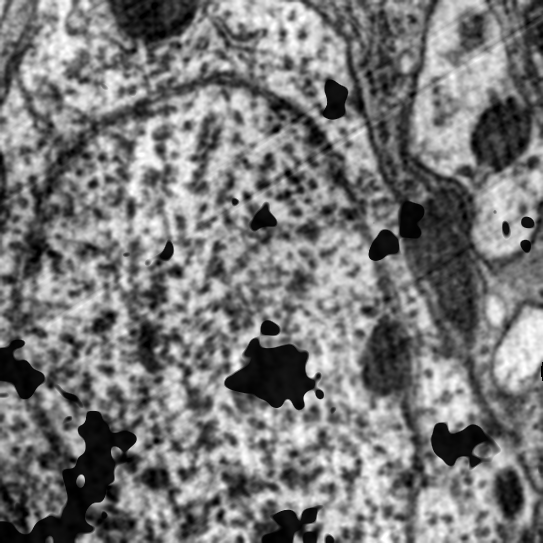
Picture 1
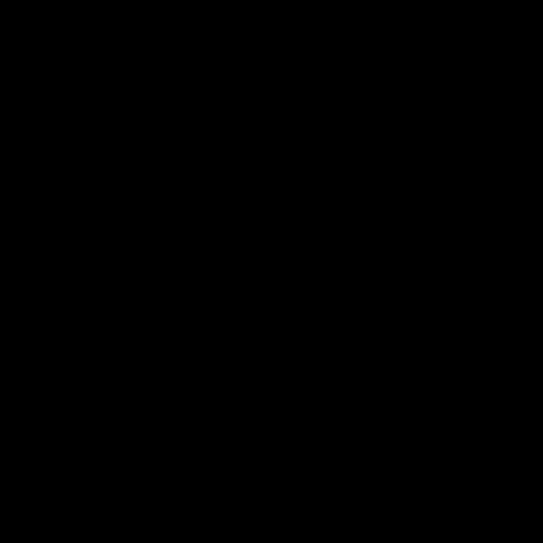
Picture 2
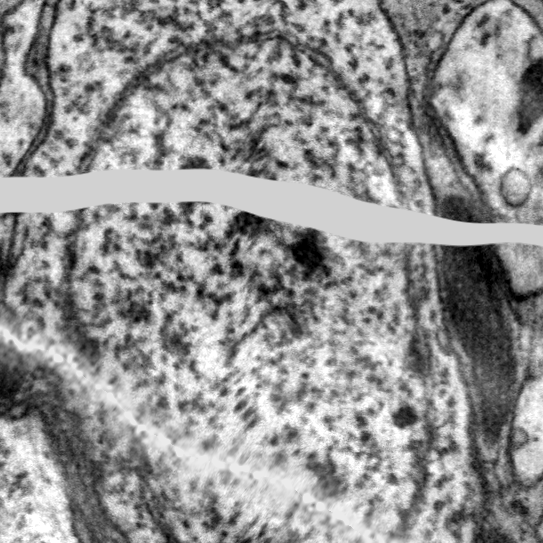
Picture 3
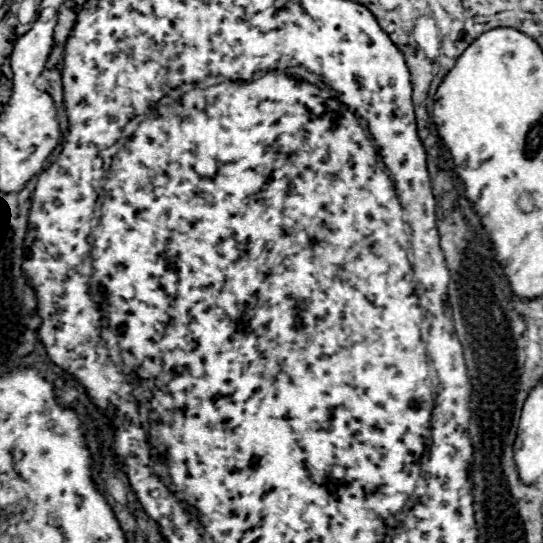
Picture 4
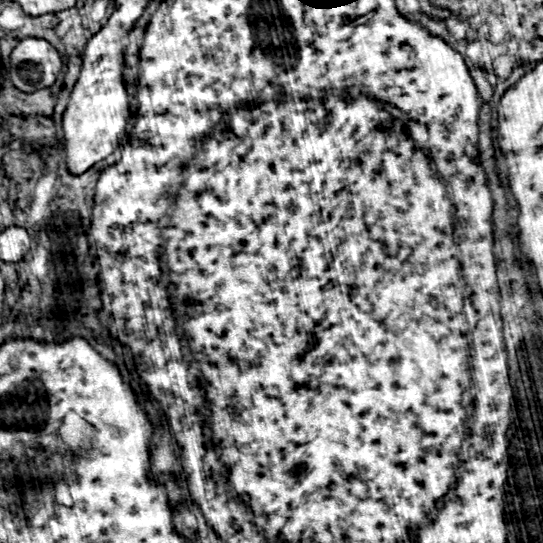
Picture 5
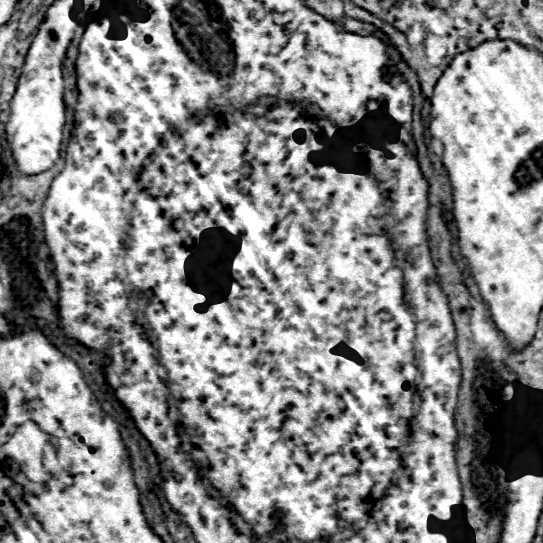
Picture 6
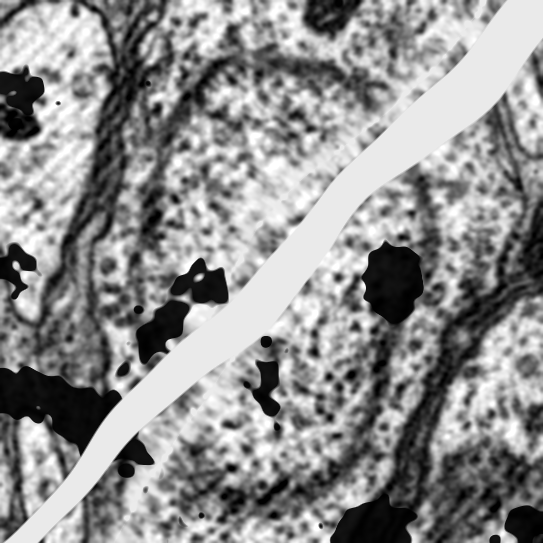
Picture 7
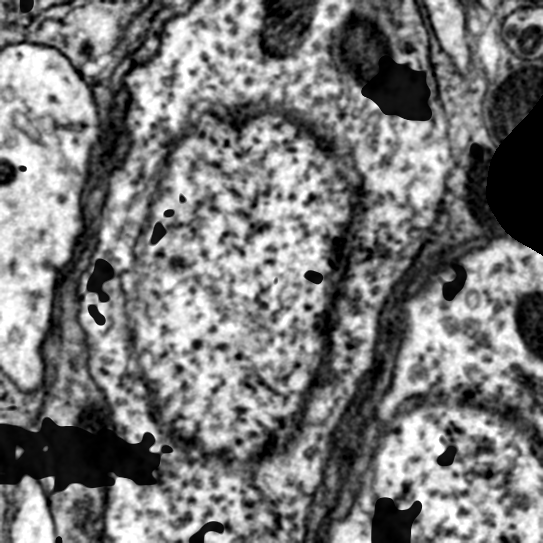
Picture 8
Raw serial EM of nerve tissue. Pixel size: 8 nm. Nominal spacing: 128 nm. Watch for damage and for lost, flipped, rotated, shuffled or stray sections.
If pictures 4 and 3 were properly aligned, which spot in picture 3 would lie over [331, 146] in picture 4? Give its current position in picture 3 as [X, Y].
[324, 125]

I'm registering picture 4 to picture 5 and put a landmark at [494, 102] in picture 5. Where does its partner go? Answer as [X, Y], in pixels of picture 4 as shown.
[428, 88]

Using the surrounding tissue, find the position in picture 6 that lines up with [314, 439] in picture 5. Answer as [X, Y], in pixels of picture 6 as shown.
[271, 436]

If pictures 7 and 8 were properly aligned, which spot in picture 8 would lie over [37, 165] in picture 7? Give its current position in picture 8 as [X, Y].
[13, 208]

